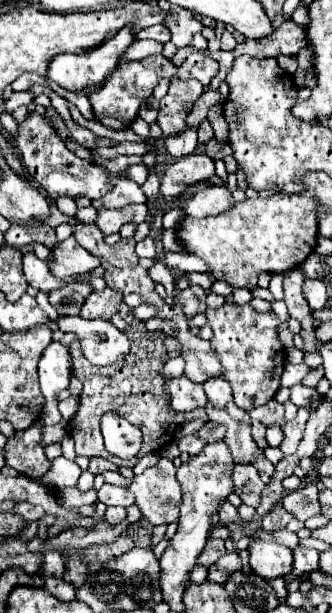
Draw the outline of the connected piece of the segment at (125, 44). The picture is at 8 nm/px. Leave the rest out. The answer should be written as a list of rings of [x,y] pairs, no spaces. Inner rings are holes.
[[[125,26],[125,28],[121,28],[111,40],[103,42],[101,46],[97,46],[97,48],[85,52],[85,54],[59,54],[59,56],[53,58],[53,62],[51,62],[51,66],[49,66],[47,78],[53,80],[53,82],[57,82],[61,88],[65,88],[65,90],[69,90],[69,92],[79,92],[79,90],[83,90],[83,88],[89,86],[89,84],[99,84],[109,72],[115,70],[121,54],[125,54],[127,48],[129,48],[135,40],[137,40],[137,38],[135,38],[135,34],[133,34],[133,26]]]

